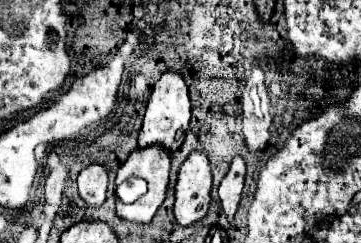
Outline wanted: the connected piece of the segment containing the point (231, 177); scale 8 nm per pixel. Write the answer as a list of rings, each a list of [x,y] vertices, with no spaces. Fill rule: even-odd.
[[[234,156],[228,174],[222,178],[218,194],[220,194],[220,202],[222,208],[228,216],[228,220],[232,222],[234,212],[238,208],[240,202],[240,194],[242,194],[242,186],[244,186],[244,174],[246,174],[246,162],[242,156]]]

